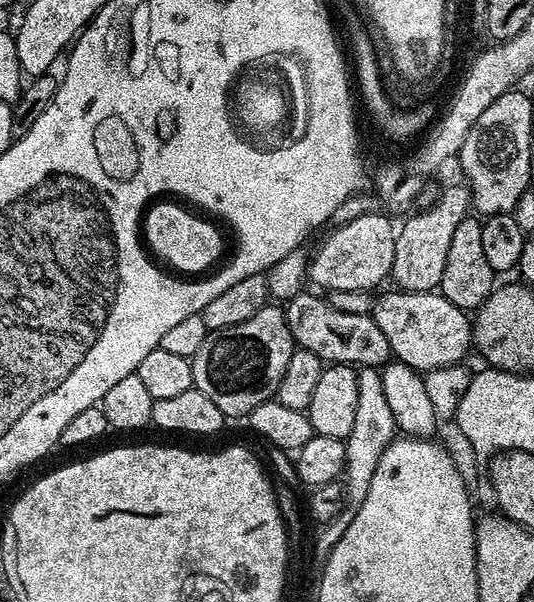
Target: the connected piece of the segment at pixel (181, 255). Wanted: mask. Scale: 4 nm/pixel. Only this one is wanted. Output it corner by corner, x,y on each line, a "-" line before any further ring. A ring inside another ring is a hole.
160,200
147,207
142,218
143,241
153,255
157,254
155,257
161,263
169,262
173,266
169,266
173,271
184,276
203,275
221,261
220,249
223,248
224,242
220,239
220,230
215,226
215,224
217,225
215,221
209,220
199,213
191,214
190,211
183,210
183,208
188,208
183,205
175,206
175,204
180,205
172,200
-
199,216
205,219
199,218
-
207,220
213,223
207,222

